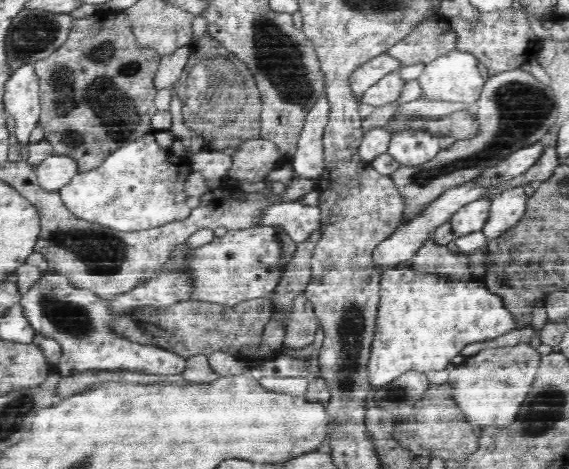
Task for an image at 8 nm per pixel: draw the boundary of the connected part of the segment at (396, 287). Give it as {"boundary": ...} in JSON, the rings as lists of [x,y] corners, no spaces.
{"boundary":[[[404,260],[384,270],[376,316],[373,344],[366,364],[366,379],[374,389],[408,372],[426,374],[427,371],[449,368],[452,359],[460,354],[466,344],[496,339],[530,324],[530,318],[517,318],[505,305],[505,300],[488,288],[483,278],[457,278],[424,272],[414,268],[411,260]]]}

